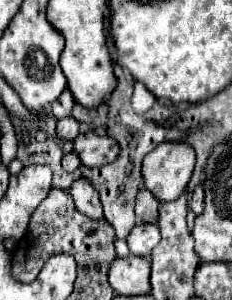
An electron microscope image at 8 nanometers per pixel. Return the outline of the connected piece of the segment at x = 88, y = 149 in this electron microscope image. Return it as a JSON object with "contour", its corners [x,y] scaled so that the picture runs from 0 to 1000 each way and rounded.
{"contour":[[[375,440],[323,460],[323,513],[341,513],[358,553],[384,553],[384,560],[427,560],[496,540],[513,520],[513,500],[522,500],[513,480],[461,447]]]}

